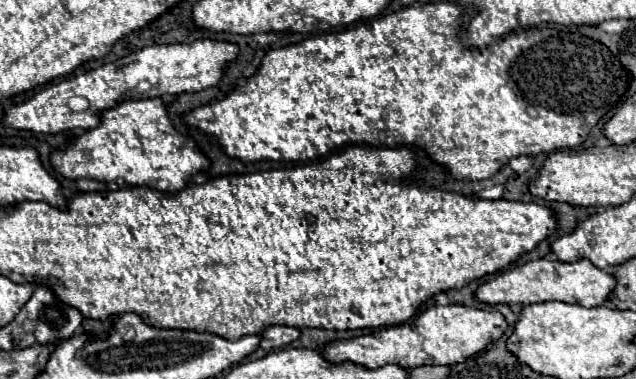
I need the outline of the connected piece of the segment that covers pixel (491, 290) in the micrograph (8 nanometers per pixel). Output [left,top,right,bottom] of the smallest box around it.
[475,260,615,308]

